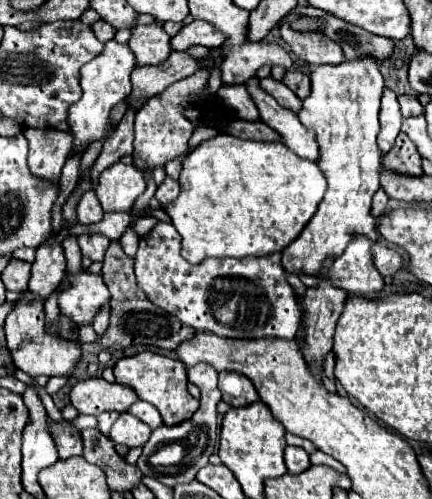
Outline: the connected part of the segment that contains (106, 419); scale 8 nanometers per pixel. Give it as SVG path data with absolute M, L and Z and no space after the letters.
M104 412L104 414L100 414L100 416L98 416L98 430L108 436L110 428L112 428L112 424L116 422L118 416L120 416L118 412Z

